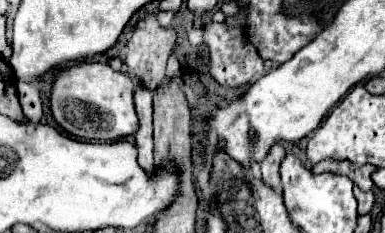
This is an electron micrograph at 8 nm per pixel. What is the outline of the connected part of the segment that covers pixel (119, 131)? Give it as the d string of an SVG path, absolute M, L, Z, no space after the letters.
M84 62L62 70L56 76L50 110L56 122L82 142L106 142L126 138L138 132L138 114L134 108L136 82L122 72L112 70L108 64Z

